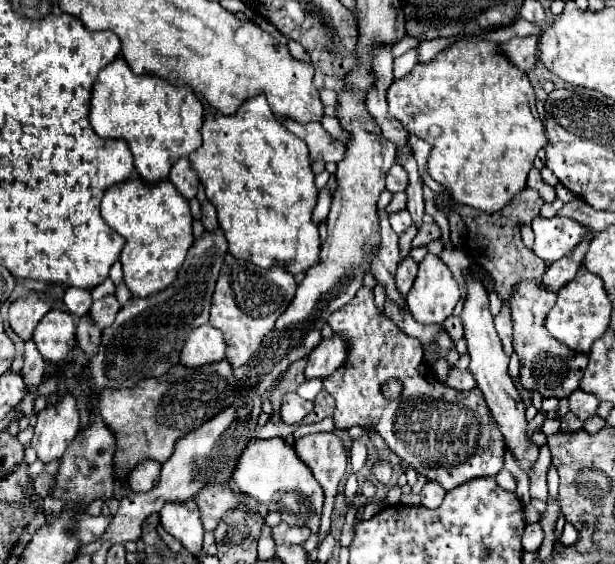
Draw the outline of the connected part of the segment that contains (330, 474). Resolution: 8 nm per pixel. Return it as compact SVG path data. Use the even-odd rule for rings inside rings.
M332 432L326 434L308 434L294 442L294 450L298 452L298 458L312 470L314 478L324 488L326 500L324 500L324 512L322 522L318 530L318 542L322 542L330 534L330 516L334 508L334 498L338 484L346 472L348 456L340 442L340 438Z

